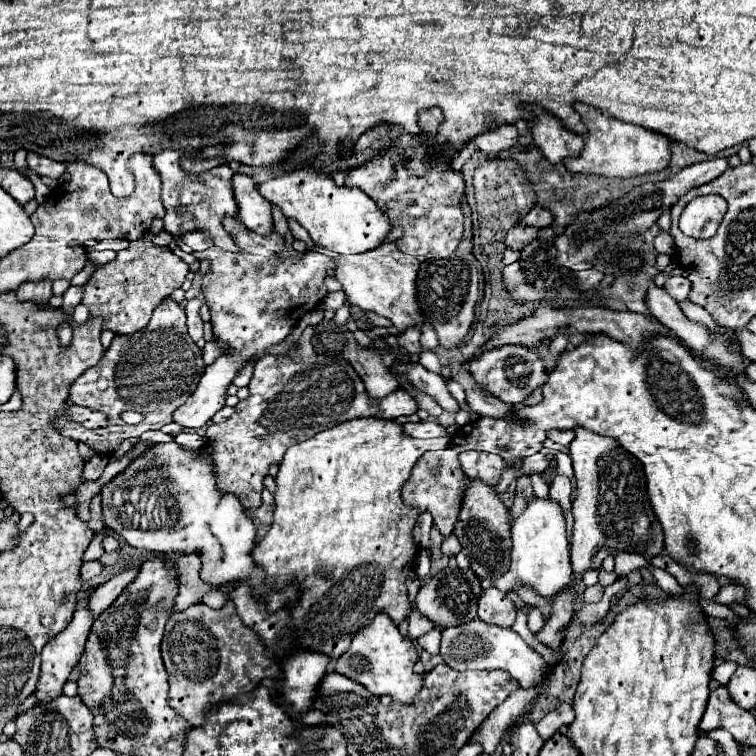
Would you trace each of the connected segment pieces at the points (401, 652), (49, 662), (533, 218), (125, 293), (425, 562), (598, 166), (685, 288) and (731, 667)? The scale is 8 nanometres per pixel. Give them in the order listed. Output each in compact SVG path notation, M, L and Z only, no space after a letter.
M377 614L377 618L373 618L373 622L369 622L369 626L361 628L355 634L347 654L333 662L333 670L337 674L351 678L353 682L359 682L375 696L389 694L393 698L393 702L413 704L413 700L421 692L423 680L425 680L425 674L413 672L413 666L417 660L419 660L419 652L417 652L415 644L409 638L403 638L399 634L399 630L391 618Z
M95 588L85 590L85 596L77 602L77 608L75 608L75 614L73 614L73 620L69 622L69 626L61 634L57 634L57 638L51 638L41 652L41 678L39 678L37 692L39 694L49 694L51 700L61 694L63 684L67 682L71 670L75 668L75 664L79 662L79 656L83 654L83 646L85 646L85 640L87 640L91 624L93 624L93 614L87 608L87 602L89 602L93 592L95 592Z
M535 206L527 216L523 216L519 220L521 226L533 226L533 228L545 228L545 226L551 226L553 224L553 216L541 208L541 206Z
M151 240L131 242L127 250L117 252L113 262L103 264L93 272L89 282L83 286L85 296L81 304L89 308L91 316L103 318L103 330L111 330L115 334L133 334L147 326L151 312L173 290L181 288L187 274L189 264L177 258L169 248L153 246Z
M421 548L419 554L417 554L417 576L419 576L419 578L425 578L425 576L429 574L429 566L431 566L429 552Z
M575 104L575 110L581 114L583 124L587 126L587 132L583 134L583 150L579 156L569 156L563 160L565 168L569 172L585 172L585 174L599 174L599 176L615 176L615 178L631 178L645 172L659 172L667 168L671 152L669 152L669 138L663 134L657 134L653 130L647 130L643 126L627 124L621 120L615 120L607 116L605 112Z
M671 276L663 288L675 302L683 302L683 300L687 300L687 296L691 292L691 282L683 276Z
M723 662L723 664L719 664L719 666L713 668L713 678L715 678L721 686L727 686L727 682L729 682L729 678L733 676L735 668L737 668L737 662Z

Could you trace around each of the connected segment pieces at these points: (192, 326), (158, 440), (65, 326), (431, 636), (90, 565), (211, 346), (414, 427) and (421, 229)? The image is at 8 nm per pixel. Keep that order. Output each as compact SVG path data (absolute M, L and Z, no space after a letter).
M191 298L187 300L187 326L189 326L189 336L195 340L195 344L199 348L203 348L205 338L203 338L203 320L199 318L199 308L201 308L201 300L199 298Z
M151 430L151 432L145 432L139 440L141 440L141 442L149 442L147 450L153 450L153 448L157 448L157 446L161 446L161 444L171 442L171 440L173 440L173 436L163 434L163 432L159 432L159 430Z
M61 322L57 326L57 340L61 346L69 346L69 342L73 340L73 328L69 322Z
M435 628L435 630L429 630L427 634L423 634L423 636L417 640L417 644L419 644L423 650L427 650L431 656L435 656L435 654L439 654L439 638L441 638L439 628Z
M89 560L89 562L83 562L83 566L81 566L81 578L83 578L83 580L91 580L91 578L97 576L101 570L103 570L101 560Z
M215 341L206 342L203 352L203 360L206 366L212 364L221 354L225 354L225 348L220 348Z
M425 420L425 422L407 422L403 424L403 432L411 438L441 438L441 436L447 436L445 434L445 428L441 428L439 424L431 422L431 420Z
M439 106L421 110L419 112L419 128L421 128L419 134L399 134L391 146L387 146L385 150L381 150L373 158L369 158L365 164L347 170L347 176L345 176L345 182L351 182L351 186L361 188L379 206L379 210L389 218L389 222L393 226L403 228L403 236L395 244L403 254L411 254L419 262L449 258L457 250L461 236L463 236L461 202L455 200L453 196L463 194L465 180L463 180L461 172L453 170L445 152L433 144L441 122L443 122L443 112Z

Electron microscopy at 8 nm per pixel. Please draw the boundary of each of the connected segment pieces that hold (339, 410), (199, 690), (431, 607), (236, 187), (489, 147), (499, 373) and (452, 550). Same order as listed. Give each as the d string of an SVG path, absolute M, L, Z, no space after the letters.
M307 328L299 338L299 350L291 350L287 356L267 356L255 364L253 378L249 382L249 398L239 400L233 418L223 424L213 424L205 432L207 450L215 470L215 482L219 492L235 494L245 510L261 506L263 478L271 464L279 464L285 450L297 442L309 440L321 430L349 422L353 418L399 418L417 412L417 402L403 388L389 394L385 400L375 402L367 396L361 378L353 366L335 356L319 356L311 346L313 330Z
M227 600L221 610L213 610L205 604L195 604L183 612L175 612L165 626L161 652L169 674L169 706L183 718L187 718L191 726L201 726L205 722L207 712L217 708L217 704L229 702L239 694L251 692L263 678L279 678L283 674L281 662L267 656L261 638L257 638L253 630L243 626L231 600Z
M441 570L435 576L431 576L417 592L415 598L415 608L433 620L439 626L451 626L451 624L461 624L477 618L477 594L481 592L479 578L475 576L473 570Z
M235 174L233 176L233 192L239 204L239 222L245 224L251 232L269 236L273 232L273 214L271 202L267 202L253 182L251 176Z
M497 124L491 126L487 130L483 130L481 134L477 134L473 138L473 142L477 144L477 148L485 154L497 154L501 150L511 148L517 142L517 128L511 124Z
M501 346L501 348L483 350L477 356L473 356L467 364L469 364L469 372L473 374L477 384L507 404L523 402L525 396L529 396L533 388L543 386L545 378L547 378L547 368L539 360L537 352L533 352L525 346Z
M449 534L449 536L443 538L443 544L441 544L441 552L443 552L443 554L455 556L459 550L461 550L461 544L459 544L459 540L457 540L455 534Z

